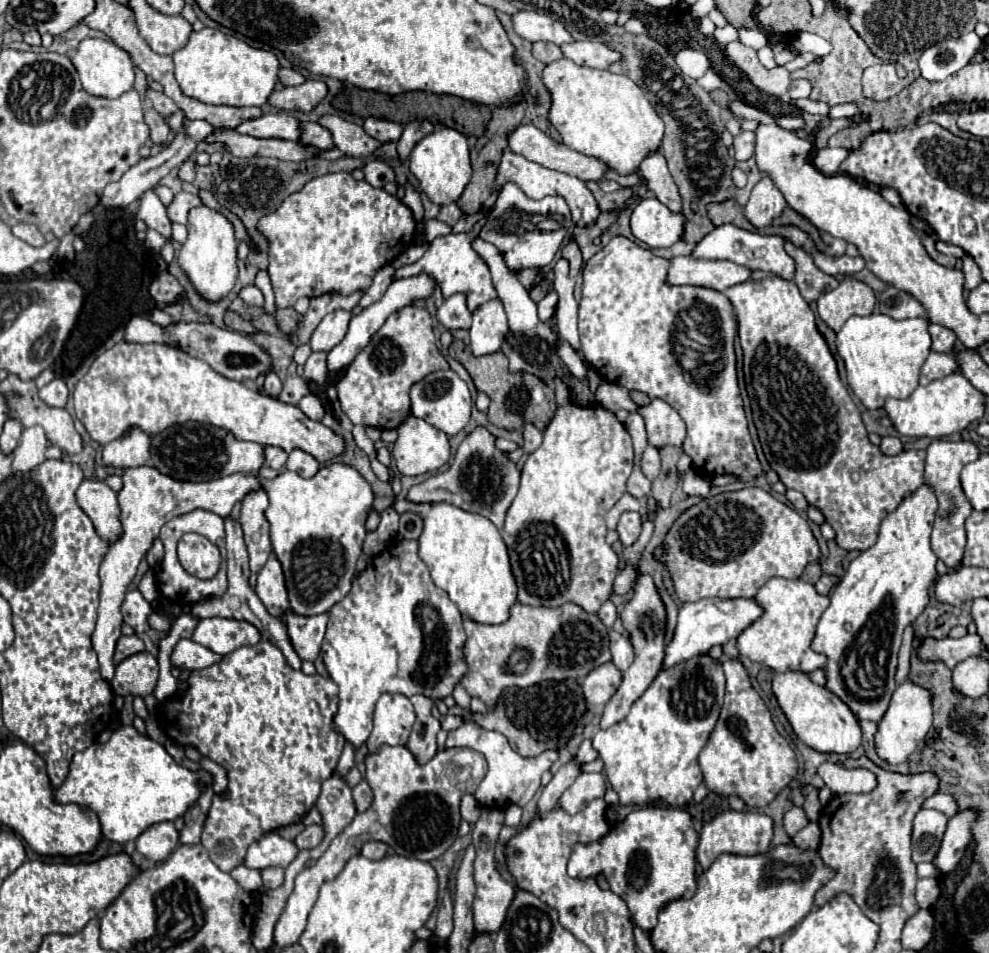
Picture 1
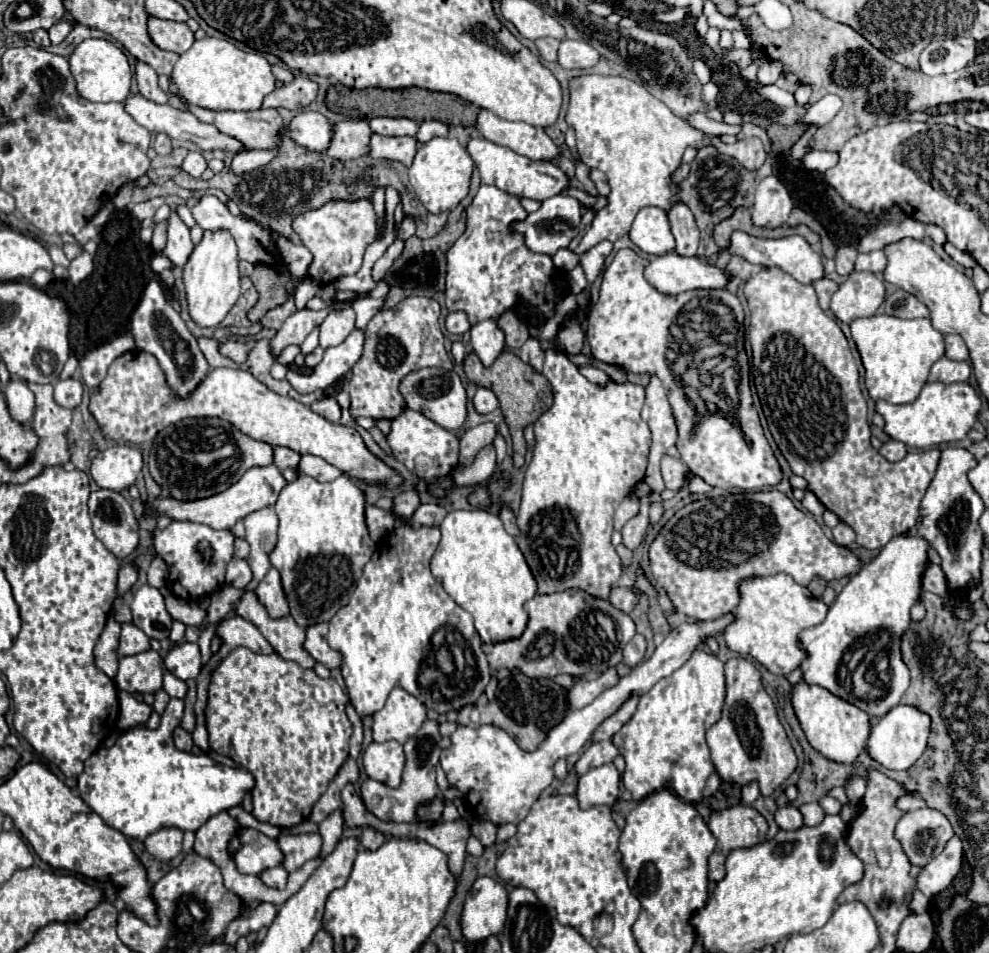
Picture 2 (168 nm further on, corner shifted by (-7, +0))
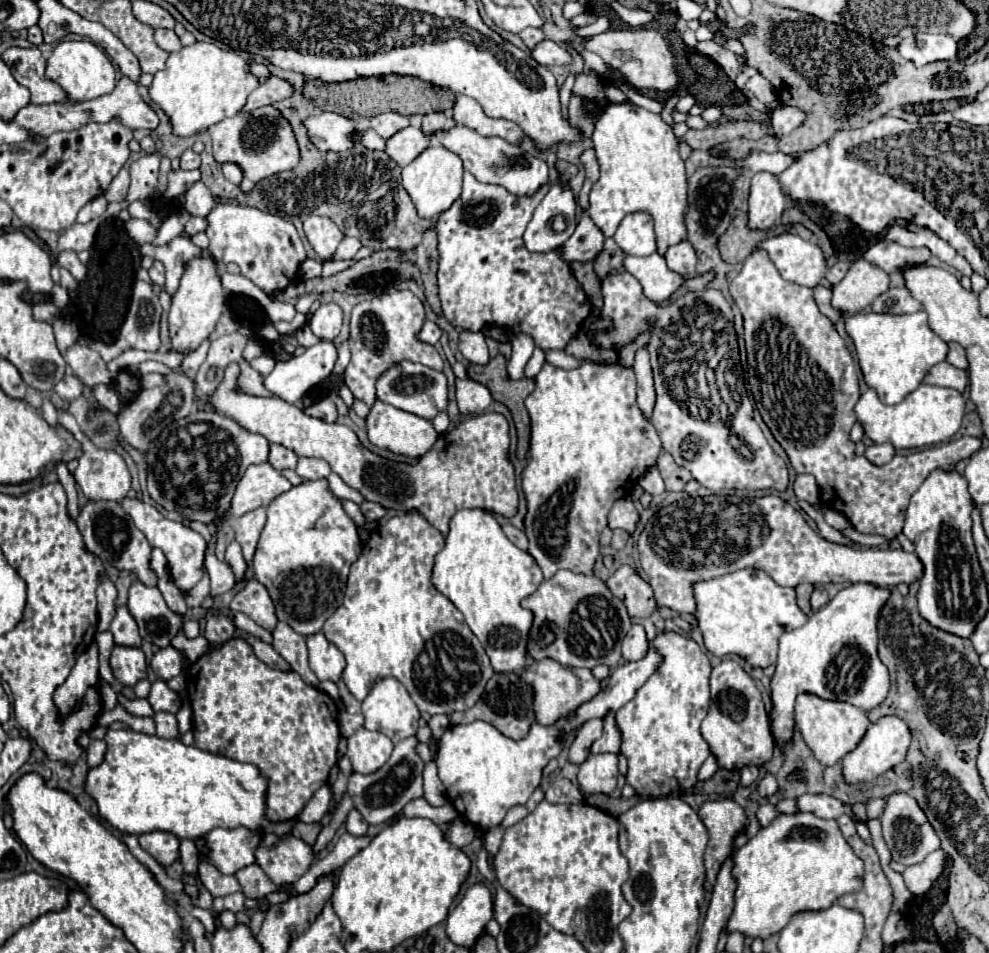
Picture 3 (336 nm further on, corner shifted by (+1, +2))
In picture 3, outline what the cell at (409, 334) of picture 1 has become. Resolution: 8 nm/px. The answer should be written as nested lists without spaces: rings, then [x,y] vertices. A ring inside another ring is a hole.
[[[412,291],[386,293],[370,301],[362,301],[354,307],[348,339],[352,359],[344,371],[344,383],[348,385],[356,399],[372,407],[376,401],[374,383],[378,381],[378,375],[384,375],[392,365],[398,365],[404,359],[428,365],[438,371],[442,369],[442,357],[438,355],[438,351],[418,339],[418,331],[422,329],[424,319],[426,319],[424,305]]]

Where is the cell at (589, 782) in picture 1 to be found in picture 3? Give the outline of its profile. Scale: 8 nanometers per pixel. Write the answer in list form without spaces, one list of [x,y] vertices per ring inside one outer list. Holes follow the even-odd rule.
[[[614,753],[590,755],[578,771],[580,791],[586,795],[612,793],[618,779],[618,757]]]

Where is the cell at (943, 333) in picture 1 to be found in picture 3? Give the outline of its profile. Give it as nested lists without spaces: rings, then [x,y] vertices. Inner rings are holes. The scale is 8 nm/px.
[[[954,341],[948,343],[948,357],[946,357],[946,361],[952,363],[954,367],[958,367],[958,369],[966,369],[966,367],[968,367],[964,347],[958,345],[958,343],[954,343]]]

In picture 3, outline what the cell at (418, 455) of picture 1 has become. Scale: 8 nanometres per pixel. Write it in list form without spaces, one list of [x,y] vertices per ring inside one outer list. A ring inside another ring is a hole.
[[[376,401],[372,405],[370,415],[366,417],[366,429],[368,429],[368,437],[370,437],[372,445],[388,449],[396,455],[410,457],[410,459],[418,459],[418,457],[426,455],[426,451],[430,451],[430,447],[434,447],[434,443],[438,439],[438,433],[434,429],[432,421],[406,413],[396,407],[390,407],[388,403],[382,403],[382,401]]]

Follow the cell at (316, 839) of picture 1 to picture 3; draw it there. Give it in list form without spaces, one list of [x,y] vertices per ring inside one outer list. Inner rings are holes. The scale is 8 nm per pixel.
[[[262,829],[262,845],[256,851],[256,863],[278,885],[294,883],[312,865],[312,847],[294,835],[278,837]]]

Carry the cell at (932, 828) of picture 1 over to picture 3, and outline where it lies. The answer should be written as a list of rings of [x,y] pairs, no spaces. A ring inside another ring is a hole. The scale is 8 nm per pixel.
[[[894,793],[888,797],[888,805],[886,805],[880,821],[882,821],[882,835],[892,853],[892,859],[906,867],[924,861],[924,857],[928,853],[932,853],[934,849],[940,847],[940,839],[938,839],[934,827],[930,827],[930,821],[926,819],[924,811],[906,793]]]

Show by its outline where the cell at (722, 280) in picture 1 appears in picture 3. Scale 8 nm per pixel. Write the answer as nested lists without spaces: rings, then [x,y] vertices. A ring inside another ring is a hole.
[[[652,253],[648,257],[626,257],[624,269],[640,281],[644,295],[656,303],[668,299],[676,289],[686,283],[682,275],[668,269],[666,259],[658,253]]]

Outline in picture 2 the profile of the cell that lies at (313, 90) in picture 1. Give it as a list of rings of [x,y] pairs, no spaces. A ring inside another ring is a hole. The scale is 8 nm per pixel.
[[[298,75],[298,77],[294,77],[292,83],[286,83],[286,85],[274,89],[270,95],[266,95],[262,109],[268,109],[268,107],[302,109],[314,101],[316,91],[318,91],[318,85],[312,79]]]

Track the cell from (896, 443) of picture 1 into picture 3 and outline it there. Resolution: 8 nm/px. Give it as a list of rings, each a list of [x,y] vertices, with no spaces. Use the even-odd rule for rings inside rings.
[[[882,443],[882,445],[870,445],[866,449],[866,459],[872,461],[874,465],[886,465],[888,461],[892,461],[892,457],[896,455],[896,449],[892,443]]]

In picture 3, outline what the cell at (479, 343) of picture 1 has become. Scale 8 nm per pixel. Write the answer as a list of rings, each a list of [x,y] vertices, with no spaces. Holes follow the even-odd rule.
[[[462,331],[460,333],[460,351],[462,351],[464,359],[470,363],[486,365],[490,361],[486,339],[484,339],[482,331],[476,331],[476,333],[474,331]]]

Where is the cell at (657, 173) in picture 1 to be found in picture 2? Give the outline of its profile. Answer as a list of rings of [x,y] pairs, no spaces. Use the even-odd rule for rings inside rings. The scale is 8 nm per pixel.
[[[674,203],[668,217],[670,217],[672,235],[676,239],[674,251],[680,257],[696,257],[700,233],[698,233],[696,221],[694,221],[694,215],[690,213],[690,209],[686,209],[686,205],[682,205],[682,203]]]

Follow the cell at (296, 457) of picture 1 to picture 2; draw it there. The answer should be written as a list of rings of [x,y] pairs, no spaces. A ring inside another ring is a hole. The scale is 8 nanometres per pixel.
[[[304,455],[298,465],[298,473],[314,477],[316,481],[322,481],[322,483],[334,481],[336,477],[342,475],[342,471],[338,467],[330,465],[328,461],[324,461],[322,457],[316,457],[316,455]]]

